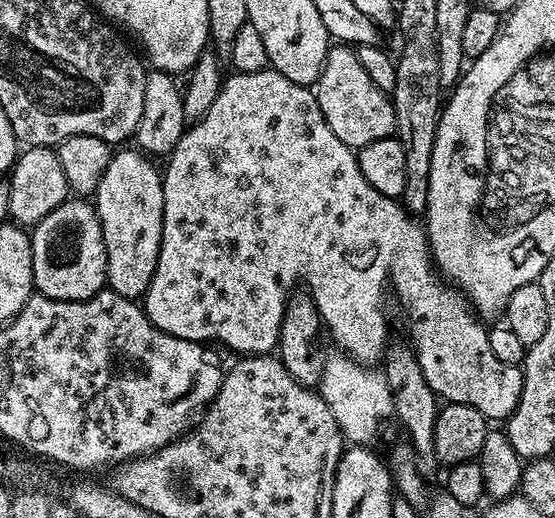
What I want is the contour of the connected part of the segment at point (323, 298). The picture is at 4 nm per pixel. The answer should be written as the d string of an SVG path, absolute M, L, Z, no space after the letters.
M267 66L262 72L234 72L227 75L222 82L222 89L220 94L216 94L216 102L212 102L212 106L208 106L208 114L204 114L202 120L193 121L183 132L180 142L176 142L176 146L170 151L168 159L165 161L166 168L162 172L162 189L164 190L164 218L162 219L162 237L160 238L160 254L156 258L156 270L152 274L152 282L148 286L146 295L144 297L144 311L146 317L153 322L157 328L164 330L168 334L172 334L176 338L184 338L185 340L192 340L195 342L207 342L206 340L215 340L218 344L223 344L226 348L231 348L232 351L238 352L239 357L243 356L264 356L273 353L278 346L278 335L280 334L280 326L284 318L284 310L286 309L286 302L290 299L294 284L301 278L318 307L318 315L322 317L322 323L334 335L334 340L339 344L341 351L350 359L358 361L359 364L367 366L374 366L383 359L384 353L387 351L388 343L386 339L390 336L390 328L386 325L386 312L382 307L386 304L386 279L390 279L390 284L394 287L394 292L398 295L398 304L406 311L406 316L410 319L410 332L414 335L414 344L412 343L412 351L417 356L420 362L420 370L424 374L424 378L428 382L428 386L434 392L434 395L441 398L443 401L452 404L467 404L476 410L480 410L480 414L486 416L487 421L505 422L509 420L510 416L516 410L516 406L520 402L520 394L522 393L522 370L517 364L509 364L508 362L500 362L500 358L496 358L496 354L492 354L492 345L488 342L488 328L487 325L482 325L479 317L468 307L468 301L461 292L455 290L449 283L444 282L443 277L439 275L434 267L434 261L430 254L430 242L426 234L426 229L415 217L411 216L397 199L380 194L380 190L372 190L372 186L368 186L368 178L364 178L364 174L360 174L360 166L358 165L358 157L355 149L349 148L344 142L340 142L340 138L336 138L336 134L332 134L332 126L326 124L324 114L318 105L317 95L307 85L297 84L296 82L288 82L288 78L284 78L284 74L274 71L273 68Z

